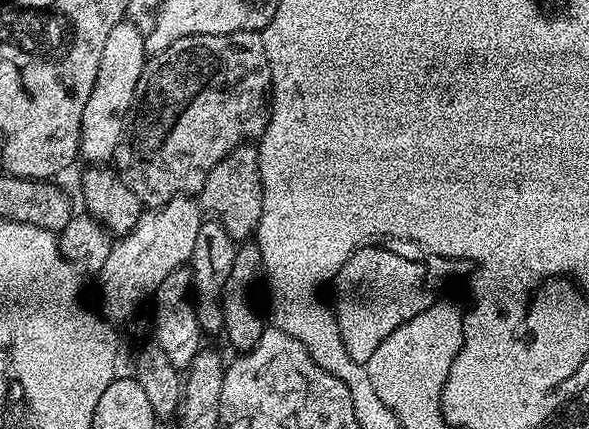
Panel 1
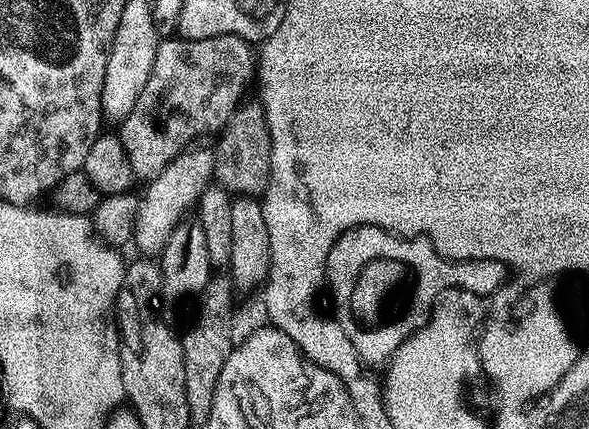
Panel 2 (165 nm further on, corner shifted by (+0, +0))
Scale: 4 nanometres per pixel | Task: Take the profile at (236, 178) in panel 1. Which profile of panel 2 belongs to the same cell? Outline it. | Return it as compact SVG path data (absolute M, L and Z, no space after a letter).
M252 98L249 104L241 103L232 111L231 118L224 125L219 136L220 141L214 144L215 183L221 184L227 192L236 196L263 197L265 190L272 182L272 167L270 166L272 143L264 105L256 98Z

